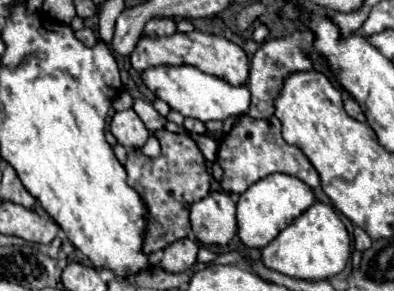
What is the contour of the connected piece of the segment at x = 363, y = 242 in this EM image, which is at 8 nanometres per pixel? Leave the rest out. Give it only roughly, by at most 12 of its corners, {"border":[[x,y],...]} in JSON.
{"border":[[360,227],[354,229],[354,247],[366,251],[372,239]]}

